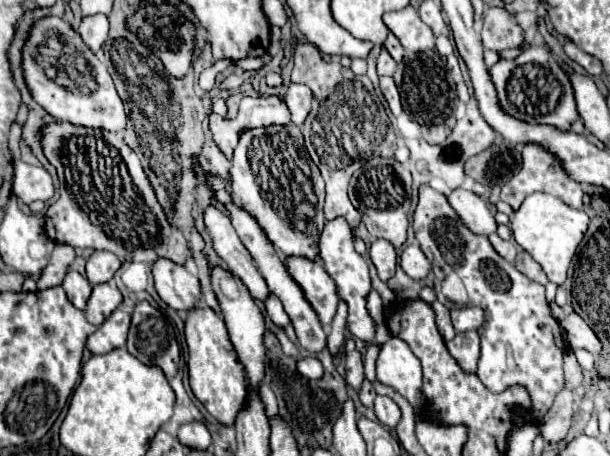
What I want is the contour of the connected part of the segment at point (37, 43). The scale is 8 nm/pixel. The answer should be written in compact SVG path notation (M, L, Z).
M49 16L37 22L23 48L23 70L33 98L59 122L125 132L127 116L109 72L97 56L81 42L81 36L61 18Z

